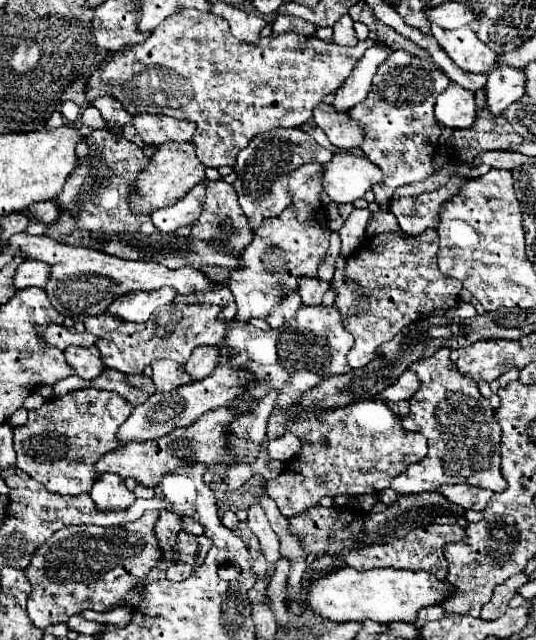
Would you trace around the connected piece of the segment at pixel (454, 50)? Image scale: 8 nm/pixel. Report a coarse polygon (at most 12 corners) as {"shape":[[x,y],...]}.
{"shape":[[471,27],[433,37],[461,69],[489,73],[497,53]]}

